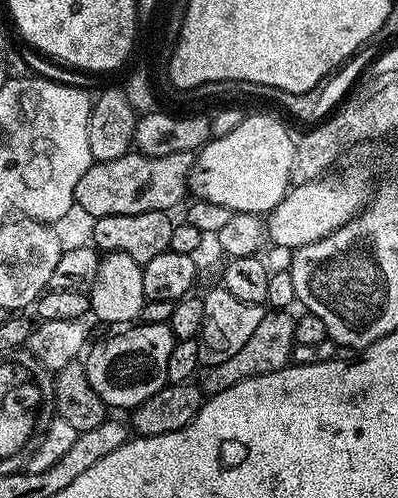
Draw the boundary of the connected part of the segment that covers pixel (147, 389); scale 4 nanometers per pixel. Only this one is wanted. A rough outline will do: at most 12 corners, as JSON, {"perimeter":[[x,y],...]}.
{"perimeter":[[140,322],[85,355],[108,408],[133,409],[167,386],[177,340]]}

